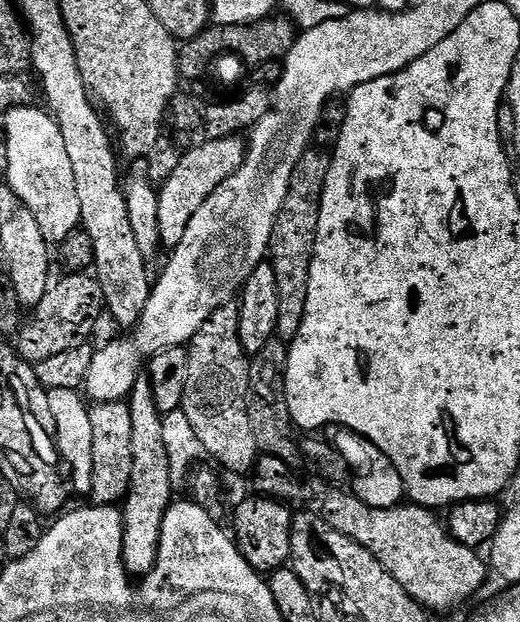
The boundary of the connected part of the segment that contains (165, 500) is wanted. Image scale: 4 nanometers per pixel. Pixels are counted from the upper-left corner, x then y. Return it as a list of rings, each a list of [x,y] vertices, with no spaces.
[[[148,378],[137,379],[127,403],[131,410],[131,482],[123,501],[123,562],[130,577],[144,578],[157,561],[163,518],[174,503],[175,487],[163,442],[163,414],[155,406]]]

